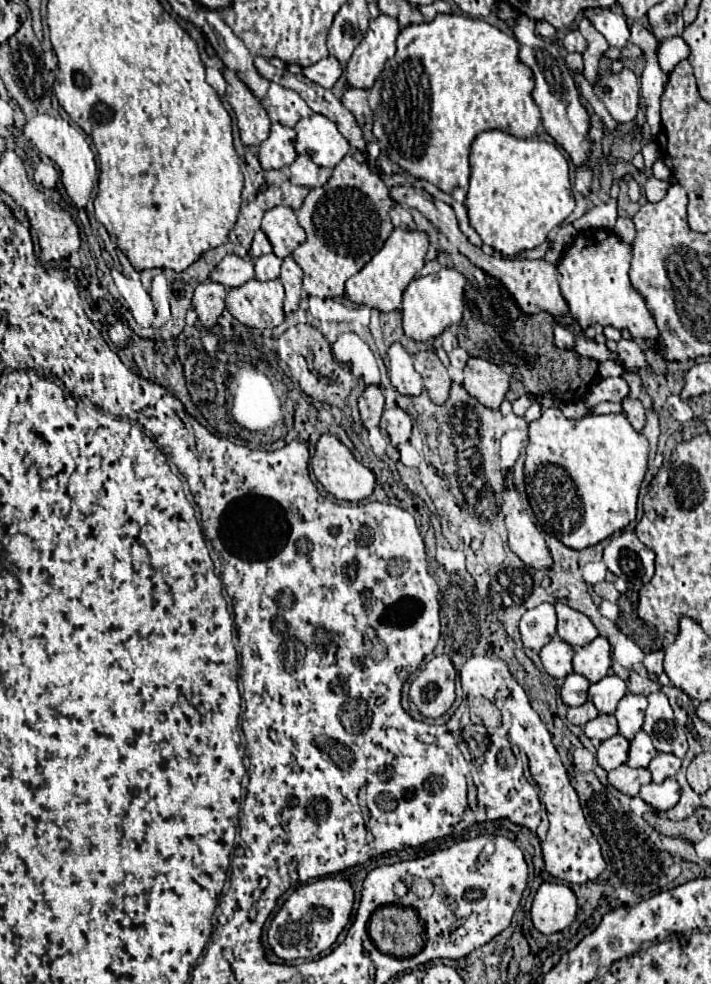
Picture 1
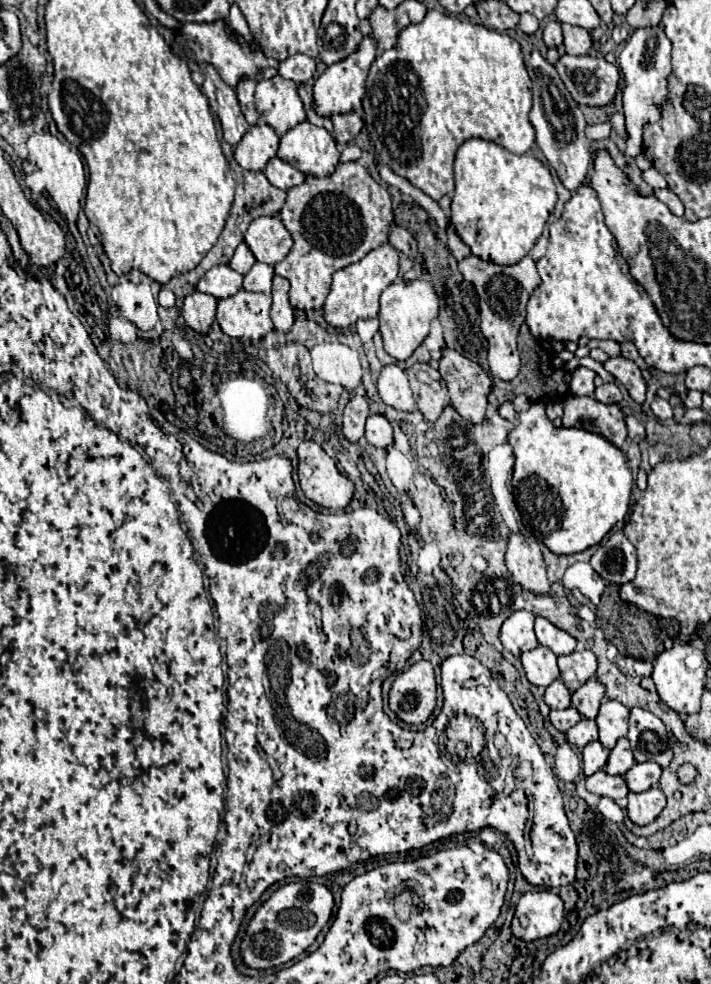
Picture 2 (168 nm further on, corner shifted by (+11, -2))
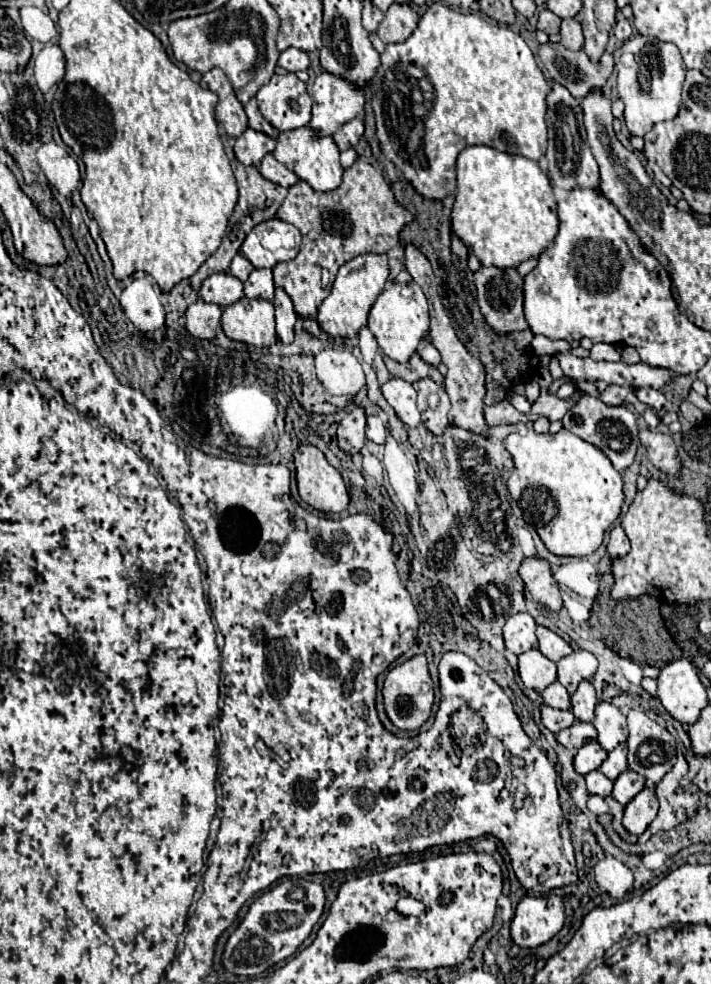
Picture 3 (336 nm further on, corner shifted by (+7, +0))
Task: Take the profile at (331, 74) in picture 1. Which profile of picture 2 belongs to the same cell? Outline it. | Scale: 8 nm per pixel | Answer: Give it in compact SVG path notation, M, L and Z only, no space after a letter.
M293 54L279 62L279 74L293 82L307 82L315 74L315 60L305 54Z

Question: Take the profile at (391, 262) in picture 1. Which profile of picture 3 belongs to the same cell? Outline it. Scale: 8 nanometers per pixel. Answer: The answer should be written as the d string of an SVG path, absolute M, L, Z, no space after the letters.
M361 254L349 262L345 262L337 278L333 282L331 294L323 300L319 306L317 322L319 326L329 334L329 336L345 336L353 338L361 326L367 326L369 310L375 304L377 296L383 292L385 282L389 278L389 264L387 264L387 254Z

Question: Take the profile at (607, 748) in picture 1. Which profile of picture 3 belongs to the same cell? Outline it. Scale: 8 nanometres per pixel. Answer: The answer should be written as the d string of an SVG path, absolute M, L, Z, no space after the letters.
M591 740L577 750L575 770L579 774L589 774L593 770L599 770L599 766L603 764L605 758L607 758L607 750L603 750L597 740Z

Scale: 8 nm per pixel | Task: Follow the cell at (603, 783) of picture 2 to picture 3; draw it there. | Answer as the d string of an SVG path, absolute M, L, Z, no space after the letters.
M595 770L595 772L589 772L587 776L585 776L585 780L587 780L587 790L589 790L589 794L599 794L599 796L611 796L611 792L613 792L613 780L609 780L603 772L599 772L599 770Z

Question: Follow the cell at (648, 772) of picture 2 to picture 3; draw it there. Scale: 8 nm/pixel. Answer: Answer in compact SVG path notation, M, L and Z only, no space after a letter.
M625 770L617 780L613 788L613 798L619 800L623 806L631 802L635 794L639 794L645 788L645 776L637 774L635 770Z

